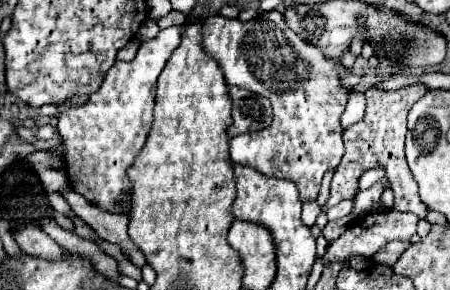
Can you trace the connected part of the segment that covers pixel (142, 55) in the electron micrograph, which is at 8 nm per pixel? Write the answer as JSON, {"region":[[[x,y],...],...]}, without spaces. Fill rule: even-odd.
{"region":[[[183,25],[169,27],[159,31],[157,37],[141,43],[137,57],[129,63],[117,61],[107,71],[99,91],[95,91],[83,107],[59,115],[57,129],[65,143],[63,157],[71,185],[77,193],[87,197],[89,203],[105,211],[113,213],[117,197],[131,189],[125,171],[145,147],[153,125],[157,77],[171,53],[177,49],[183,29]]]}

